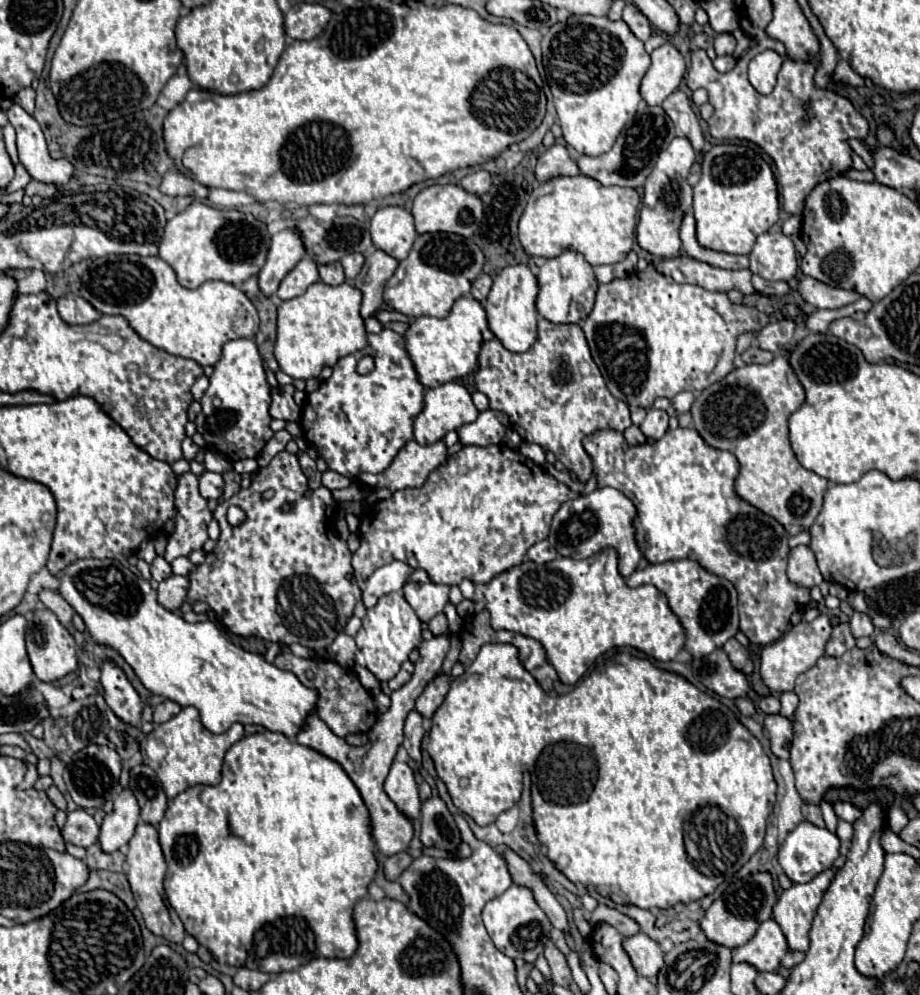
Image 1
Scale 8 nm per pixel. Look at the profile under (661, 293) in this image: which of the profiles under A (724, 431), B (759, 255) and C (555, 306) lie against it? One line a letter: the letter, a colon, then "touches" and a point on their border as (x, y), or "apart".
A: touches (717, 381)
B: apart
C: touches (593, 304)

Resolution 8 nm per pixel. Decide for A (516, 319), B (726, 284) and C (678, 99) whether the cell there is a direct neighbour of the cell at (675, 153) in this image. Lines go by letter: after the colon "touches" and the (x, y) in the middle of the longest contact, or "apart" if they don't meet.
A: apart
B: touches (669, 257)
C: touches (689, 140)

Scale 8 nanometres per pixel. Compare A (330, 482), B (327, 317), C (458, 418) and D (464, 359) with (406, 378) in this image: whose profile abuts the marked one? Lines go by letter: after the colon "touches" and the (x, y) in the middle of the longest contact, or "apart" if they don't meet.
A: touches (341, 474)
B: touches (352, 353)
C: touches (418, 414)
D: touches (413, 364)

